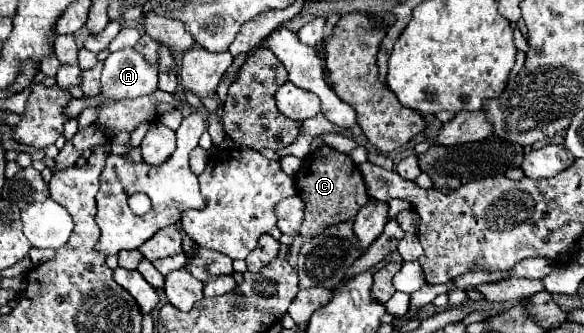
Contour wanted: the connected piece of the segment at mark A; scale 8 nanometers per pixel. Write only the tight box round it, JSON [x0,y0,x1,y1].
[65,49,158,117]

